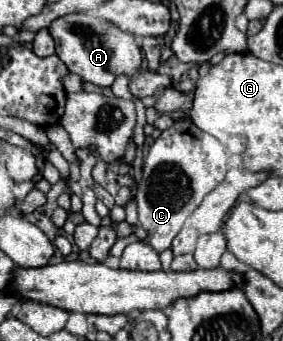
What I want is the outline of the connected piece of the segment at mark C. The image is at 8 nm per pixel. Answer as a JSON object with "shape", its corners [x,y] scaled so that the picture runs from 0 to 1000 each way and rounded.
{"shape":[[[668,343],[618,355],[618,367],[576,384],[527,431],[505,478],[505,531],[477,584],[491,607],[491,660],[519,677],[519,707],[555,742],[604,724],[611,695],[640,677],[661,630],[795,525],[795,507],[746,507],[788,496],[795,478],[795,431],[760,402],[703,384]]]}

